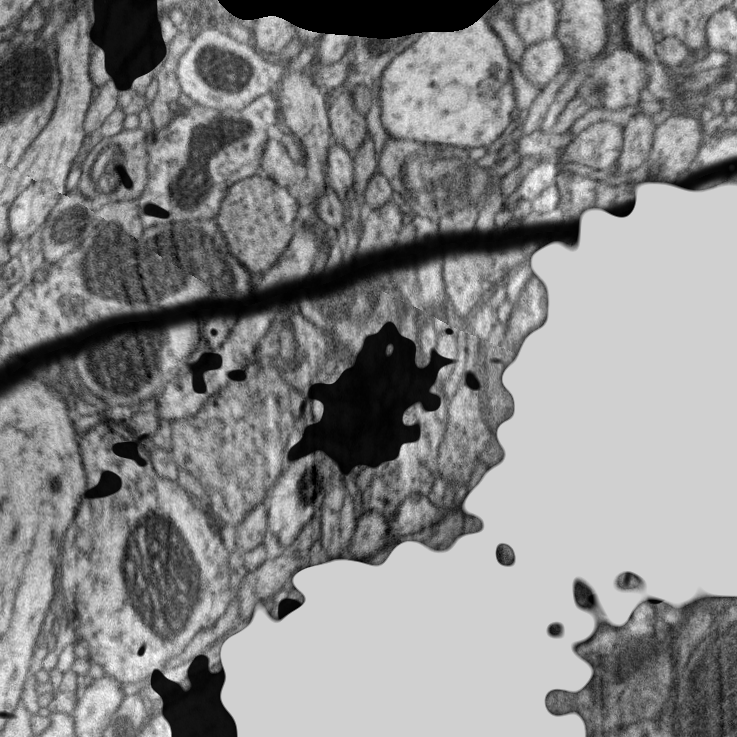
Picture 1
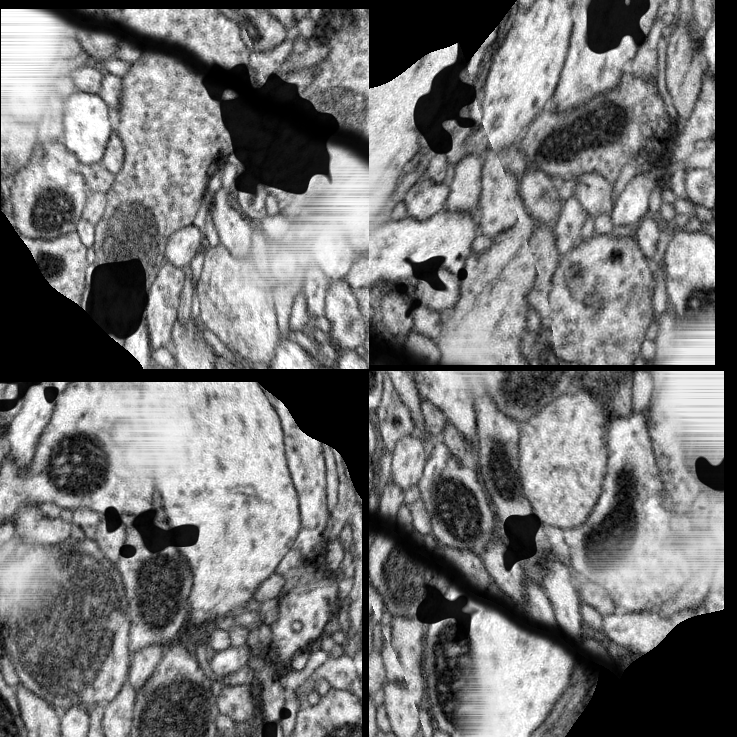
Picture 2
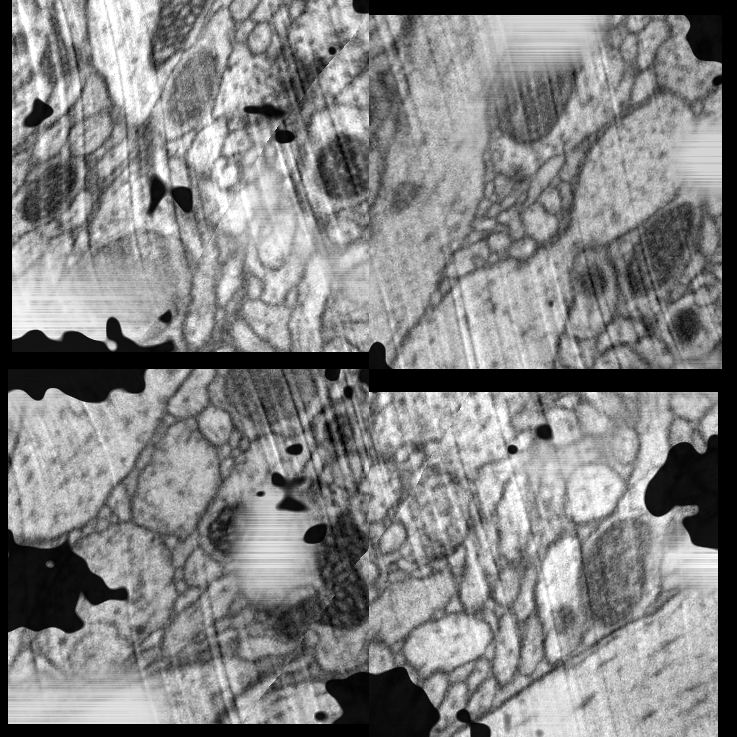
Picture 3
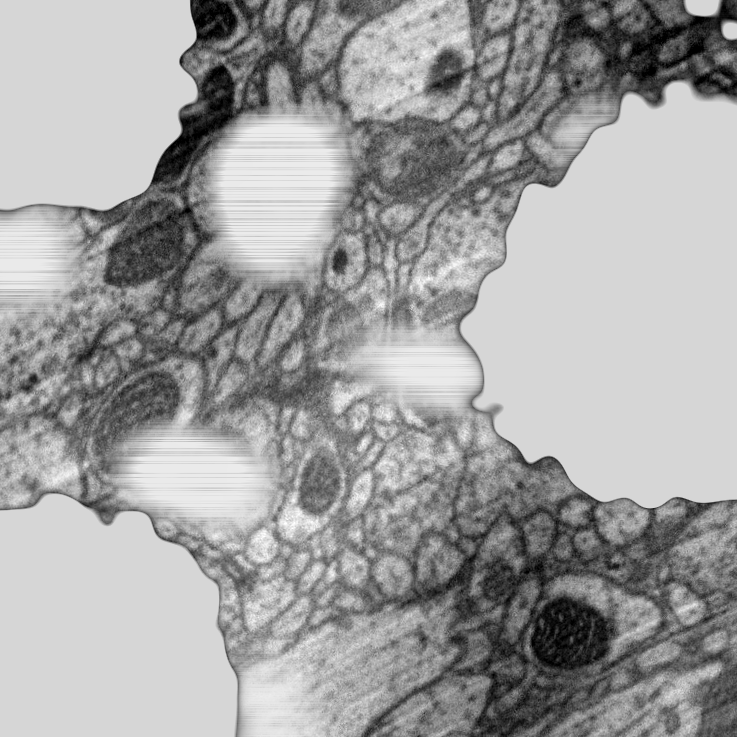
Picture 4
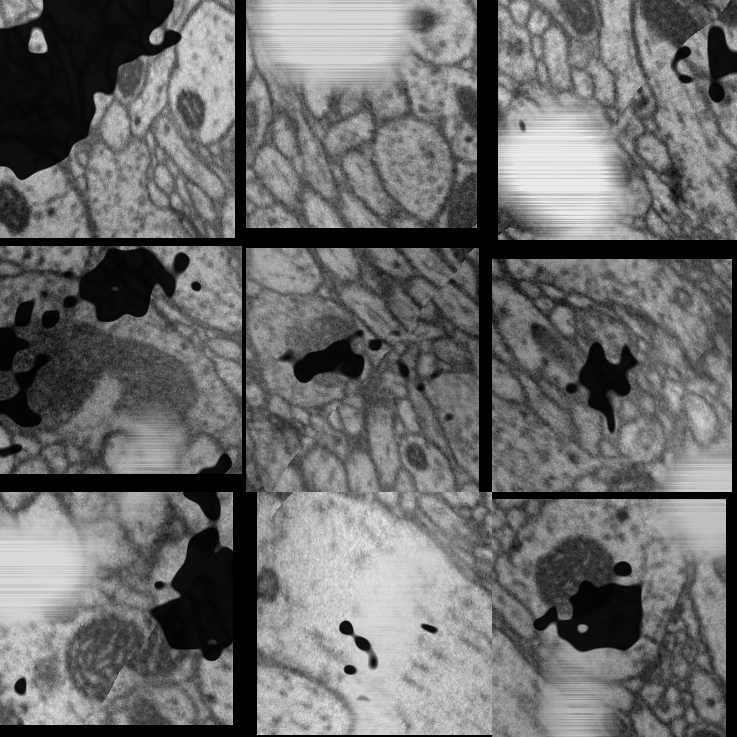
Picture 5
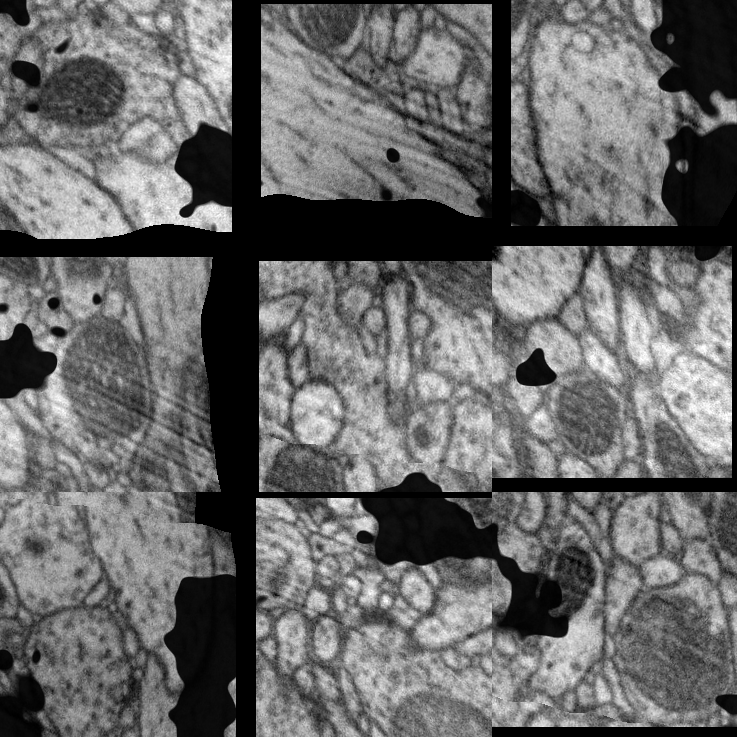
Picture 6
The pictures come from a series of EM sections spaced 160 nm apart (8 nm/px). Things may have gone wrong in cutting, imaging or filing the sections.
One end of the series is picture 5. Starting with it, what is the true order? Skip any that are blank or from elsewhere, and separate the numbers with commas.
5, 1, 4, 2, 6, 3

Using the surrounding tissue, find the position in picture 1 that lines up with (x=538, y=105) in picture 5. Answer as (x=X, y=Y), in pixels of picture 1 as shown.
(x=159, y=142)

